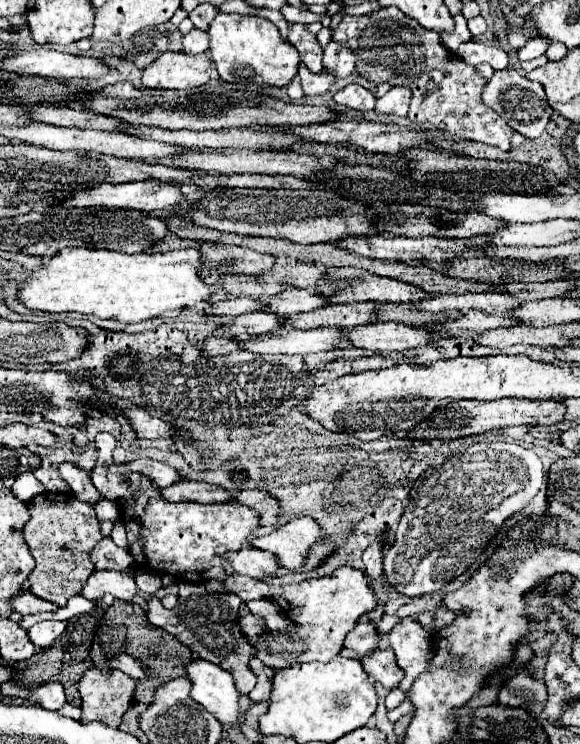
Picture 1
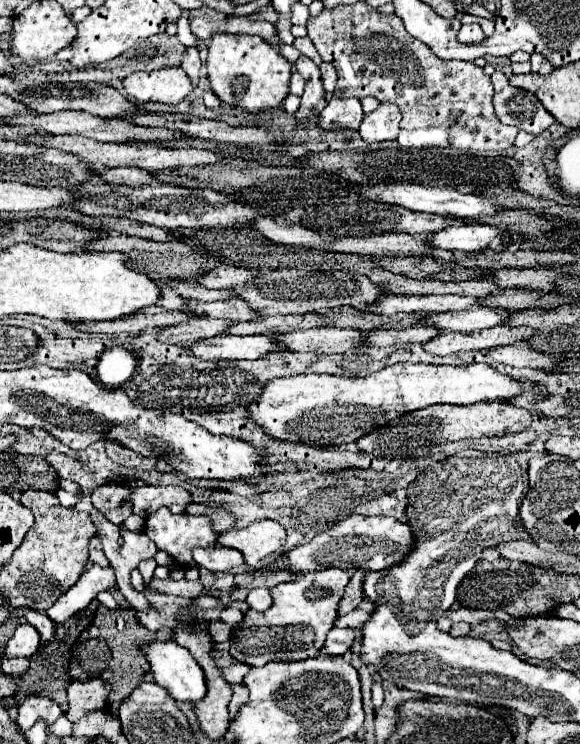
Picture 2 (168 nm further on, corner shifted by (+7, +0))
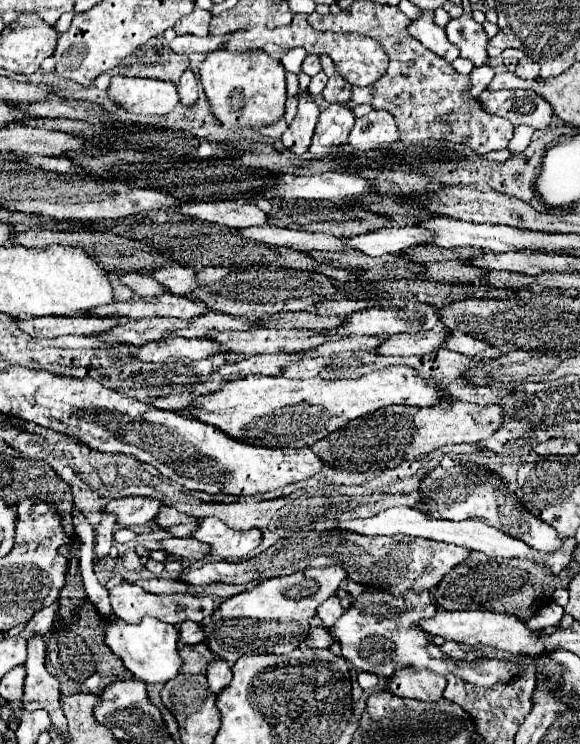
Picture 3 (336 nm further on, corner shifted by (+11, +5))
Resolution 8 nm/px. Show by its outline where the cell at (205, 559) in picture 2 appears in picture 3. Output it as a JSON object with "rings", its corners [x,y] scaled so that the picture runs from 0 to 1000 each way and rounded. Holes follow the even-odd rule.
{"rings":[[[286,722],[283,727],[272,730],[272,735],[279,741],[286,741],[290,746],[303,746],[317,754],[341,754],[362,746],[359,735],[352,735],[352,730],[331,724],[331,722],[314,722],[314,724],[300,724],[300,722]]]}

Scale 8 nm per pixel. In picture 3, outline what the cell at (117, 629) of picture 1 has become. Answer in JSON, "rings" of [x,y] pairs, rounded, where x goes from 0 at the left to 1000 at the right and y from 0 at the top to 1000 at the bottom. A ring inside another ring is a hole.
{"rings":[[[145,810],[131,816],[131,835],[121,840],[107,840],[100,832],[86,848],[79,864],[79,899],[103,915],[103,929],[117,931],[166,931],[179,929],[197,915],[228,913],[224,902],[179,870],[179,843],[172,843],[172,832],[166,832],[166,821],[159,821],[159,810]]]}

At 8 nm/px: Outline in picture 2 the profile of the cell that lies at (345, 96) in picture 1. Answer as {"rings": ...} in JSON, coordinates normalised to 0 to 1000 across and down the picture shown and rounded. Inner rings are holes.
{"rings":[[[579,132],[562,140],[562,145],[552,151],[548,167],[559,175],[576,175],[576,172],[617,172],[624,164],[624,140],[617,132]]]}

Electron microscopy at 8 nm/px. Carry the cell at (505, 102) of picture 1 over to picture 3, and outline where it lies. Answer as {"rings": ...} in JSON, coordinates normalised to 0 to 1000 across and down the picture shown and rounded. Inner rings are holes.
{"rings":[[[914,120],[883,122],[831,122],[824,130],[834,149],[876,160],[883,168],[914,168],[917,173],[941,173],[952,160],[952,141]]]}

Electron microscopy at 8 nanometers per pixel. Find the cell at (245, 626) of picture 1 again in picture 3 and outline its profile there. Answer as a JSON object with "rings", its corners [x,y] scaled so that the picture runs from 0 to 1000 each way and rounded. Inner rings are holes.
{"rings":[[[314,835],[303,840],[307,845],[307,864],[317,864],[317,867],[328,867],[328,864],[345,864],[352,862],[352,848],[341,837],[334,835]]]}

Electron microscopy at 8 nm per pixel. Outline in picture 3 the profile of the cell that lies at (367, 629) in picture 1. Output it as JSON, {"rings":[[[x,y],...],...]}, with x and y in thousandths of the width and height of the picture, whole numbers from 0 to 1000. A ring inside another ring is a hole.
{"rings":[[[538,843],[531,848],[531,859],[528,859],[528,867],[531,870],[569,870],[576,864],[572,853],[566,853],[566,845],[559,843]]]}

